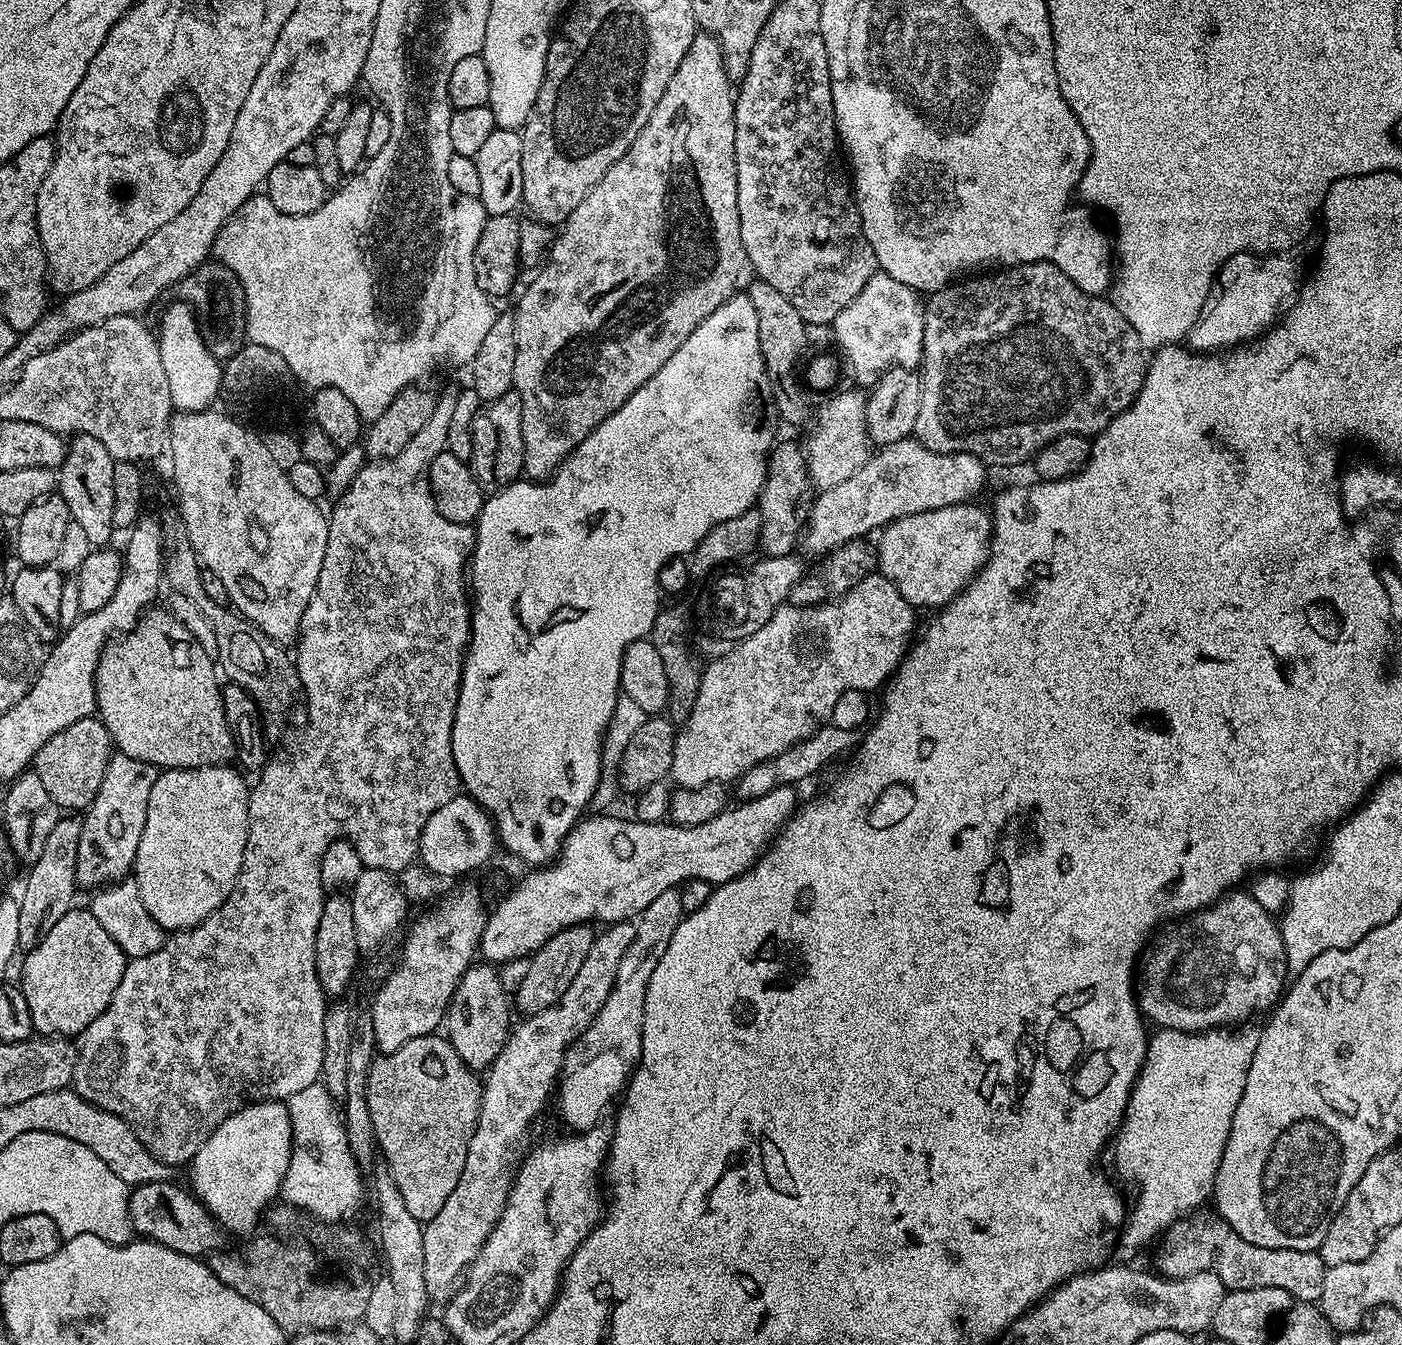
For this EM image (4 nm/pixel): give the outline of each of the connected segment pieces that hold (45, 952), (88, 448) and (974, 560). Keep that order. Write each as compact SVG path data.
M74 906L50 934L23 957L18 987L30 1006L33 1029L44 1038L76 1038L83 1034L110 1006L118 982L122 982L126 957L124 951L106 934L87 907Z
M73 435L67 441L64 460L58 469L58 491L66 502L71 523L82 526L94 546L104 546L114 535L114 466L116 460L97 438Z
M965 502L903 516L883 529L879 536L880 545L874 548L879 575L894 582L898 594L902 594L913 609L939 610L950 603L988 561L992 517L987 507Z

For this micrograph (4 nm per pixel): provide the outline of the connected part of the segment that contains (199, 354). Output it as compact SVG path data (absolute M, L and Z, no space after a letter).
M172 304L160 316L158 329L163 369L170 384L172 407L183 412L202 412L213 407L216 395L222 392L224 370L209 348L205 333L196 325L197 313L191 304Z

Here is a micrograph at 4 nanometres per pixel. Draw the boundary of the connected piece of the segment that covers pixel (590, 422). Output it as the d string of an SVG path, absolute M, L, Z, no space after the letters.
M698 34L694 38L694 42L690 42L690 50L686 50L686 58L682 58L682 62L678 62L678 70L674 70L674 78L670 78L670 86L666 86L666 94L662 94L662 98L658 98L658 106L654 106L654 114L650 114L650 122L646 122L646 126L642 126L642 134L638 134L638 138L634 138L634 146L630 146L630 150L626 150L626 154L622 154L622 158L618 162L614 162L614 166L610 166L610 170L606 170L606 174L602 174L602 182L598 182L598 186L594 186L594 190L590 190L590 194L586 194L586 198L582 198L582 202L578 202L578 206L574 209L574 214L570 214L570 218L564 220L558 235L552 241L552 247L549 248L546 253L546 259L543 261L542 267L535 273L537 276L529 282L528 289L521 294L520 301L517 302L516 309L514 309L518 354L514 354L514 382L512 383L512 386L515 392L520 395L520 401L522 402L522 442L524 443L523 475L527 477L527 479L537 482L543 482L549 479L552 473L559 468L560 463L562 463L562 461L564 461L565 458L567 458L601 422L603 422L603 420L610 418L610 414L614 414L614 410L618 410L618 406L622 406L622 402L626 402L626 398L630 398L630 394L634 394L634 390L638 390L638 386L650 382L650 378L654 378L654 374L658 374L658 370L662 370L662 366L666 366L670 354L674 354L674 350L678 350L678 346L682 346L682 342L686 342L686 338L690 338L690 334L694 334L694 330L697 326L706 318L710 318L710 314L714 314L714 310L718 310L718 306L722 306L726 303L726 301L728 301L737 291L736 283L739 282L740 275L743 274L744 268L746 272L746 257L744 255L744 247L742 246L740 223L738 222L738 174L736 173L736 155L734 154L735 133L736 97L734 95L734 82L726 74L726 70L724 69L724 52L721 50L720 44L714 37L707 34Z

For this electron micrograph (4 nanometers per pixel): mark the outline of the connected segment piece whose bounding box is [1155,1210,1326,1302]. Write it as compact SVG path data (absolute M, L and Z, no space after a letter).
M1192 1210L1173 1221L1159 1237L1155 1271L1170 1280L1190 1278L1190 1274L1213 1272L1222 1278L1225 1289L1258 1290L1262 1286L1278 1286L1296 1302L1316 1302L1322 1294L1322 1278L1326 1266L1319 1251L1286 1250L1254 1246L1238 1234L1215 1211Z

